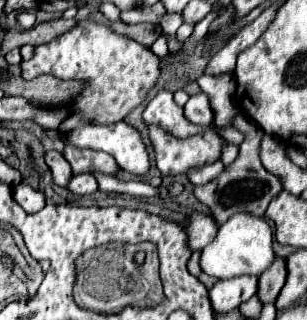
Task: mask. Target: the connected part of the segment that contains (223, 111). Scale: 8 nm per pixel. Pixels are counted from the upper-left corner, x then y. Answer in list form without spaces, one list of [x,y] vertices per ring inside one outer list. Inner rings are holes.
[[[221,73],[221,75],[201,75],[197,79],[199,87],[203,93],[209,95],[211,109],[215,111],[215,125],[221,127],[231,127],[233,117],[237,109],[233,104],[236,93],[236,82],[231,73]]]

